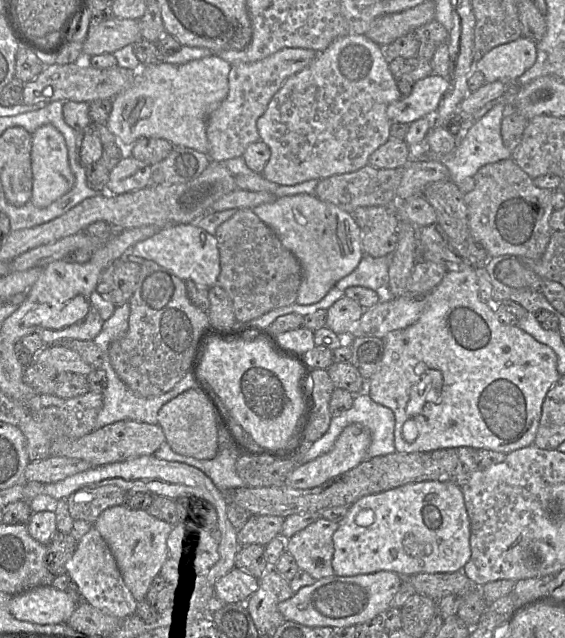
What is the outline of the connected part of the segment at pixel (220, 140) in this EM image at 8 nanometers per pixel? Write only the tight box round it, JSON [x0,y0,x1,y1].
[206,48,317,162]

